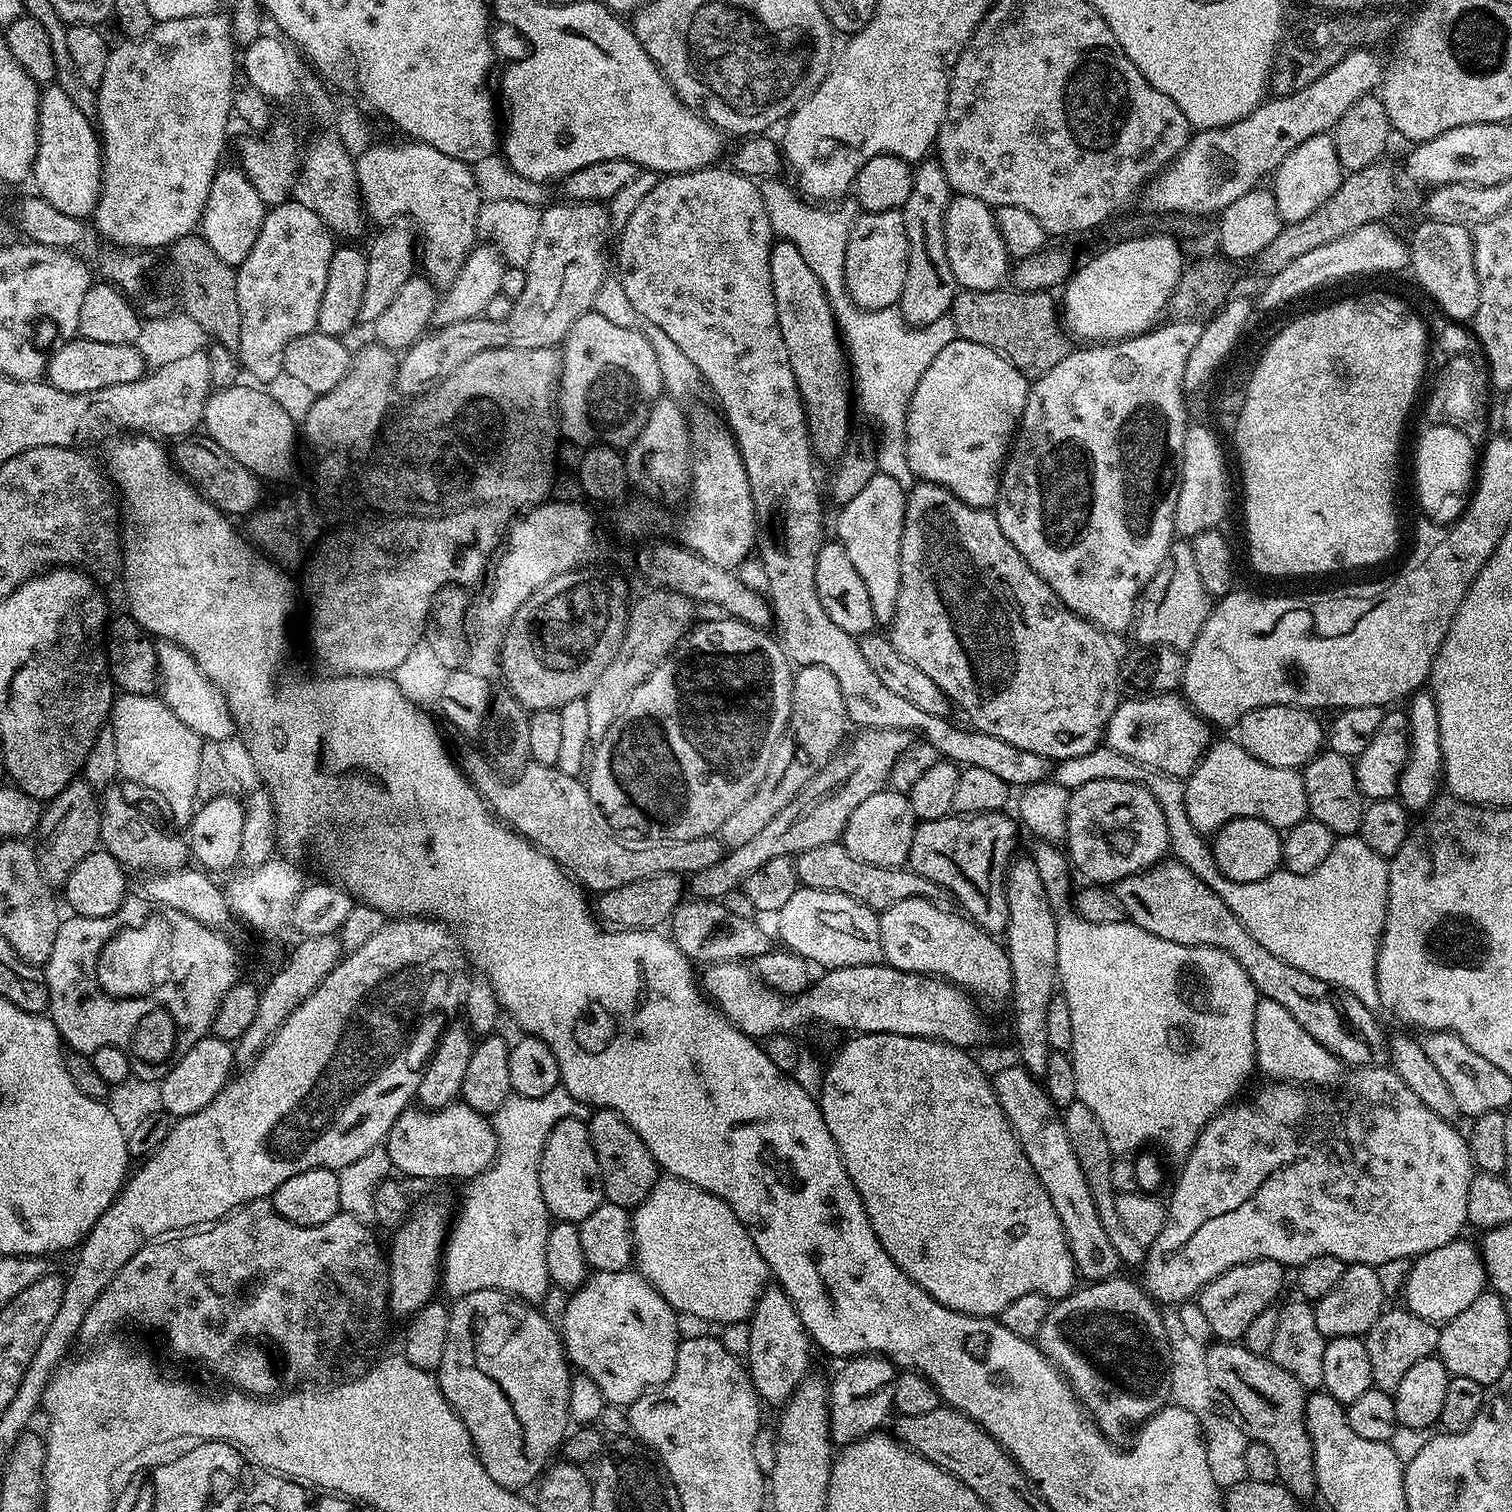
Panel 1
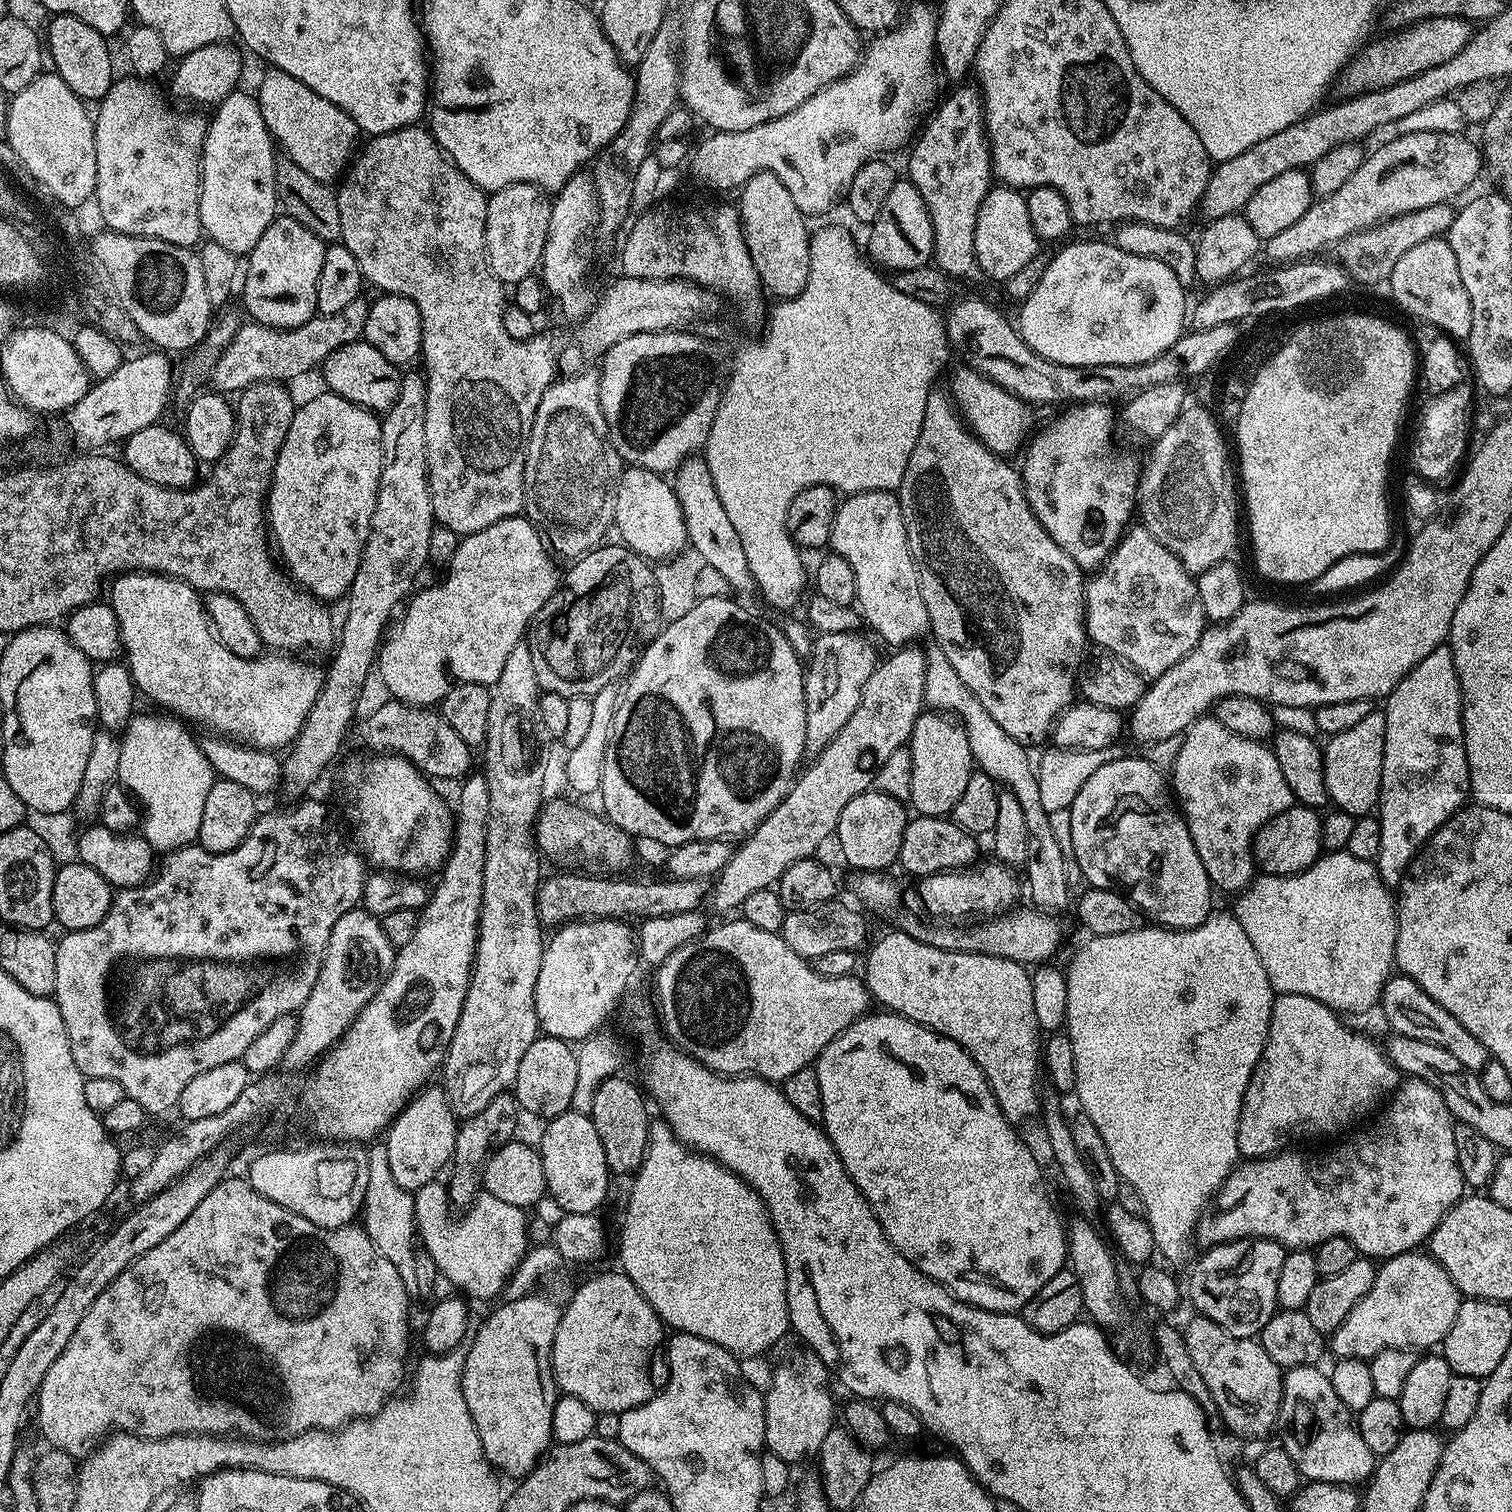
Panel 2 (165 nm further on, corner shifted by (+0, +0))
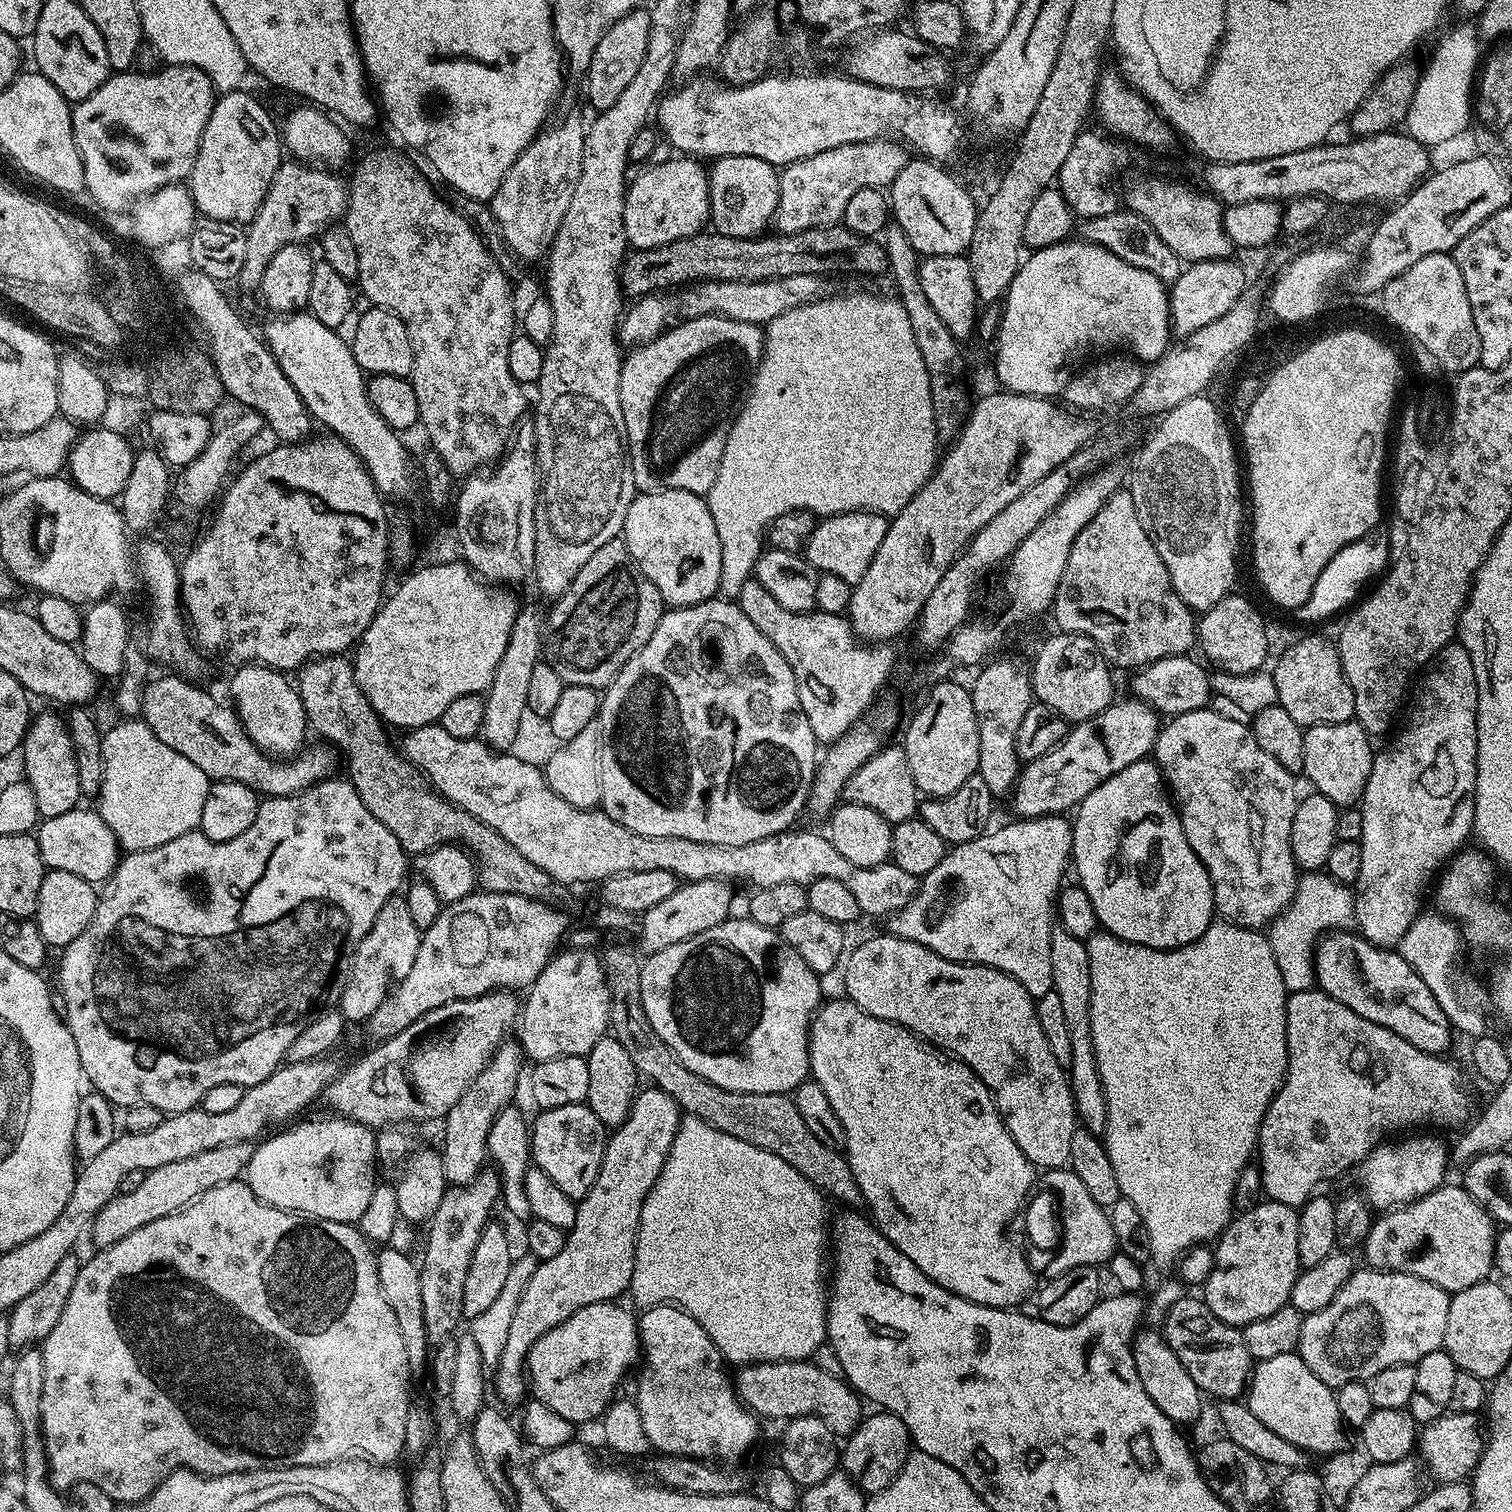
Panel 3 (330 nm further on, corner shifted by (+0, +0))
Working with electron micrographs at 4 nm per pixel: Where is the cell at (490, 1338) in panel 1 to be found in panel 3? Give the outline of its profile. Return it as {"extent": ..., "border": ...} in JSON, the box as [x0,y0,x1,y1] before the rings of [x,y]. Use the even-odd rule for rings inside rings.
{"extent":[494,1086,682,1405],"border":[[[648,1086],[645,1089],[645,1092],[644,1089],[637,1091],[628,1121],[607,1137],[598,1178],[583,1200],[576,1204],[574,1226],[567,1229],[562,1250],[558,1250],[554,1258],[539,1261],[533,1276],[523,1287],[517,1310],[514,1311],[513,1322],[510,1323],[506,1348],[501,1354],[500,1363],[494,1368],[496,1390],[510,1404],[519,1405],[525,1399],[528,1355],[538,1337],[554,1330],[554,1326],[566,1322],[566,1318],[582,1310],[582,1306],[615,1301],[623,1292],[625,1295],[631,1289],[642,1202],[646,1202],[646,1194],[654,1186],[670,1154],[670,1146],[682,1119],[682,1109],[674,1102],[674,1098],[670,1098],[670,1094],[655,1086]]]}

